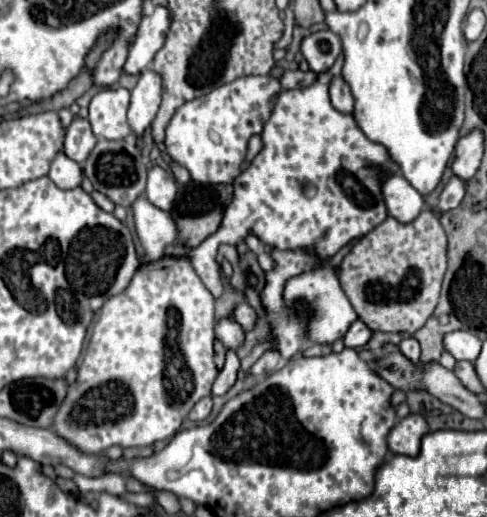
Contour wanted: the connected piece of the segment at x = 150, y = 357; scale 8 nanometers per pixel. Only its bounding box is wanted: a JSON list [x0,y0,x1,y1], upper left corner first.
[52,256,218,454]

